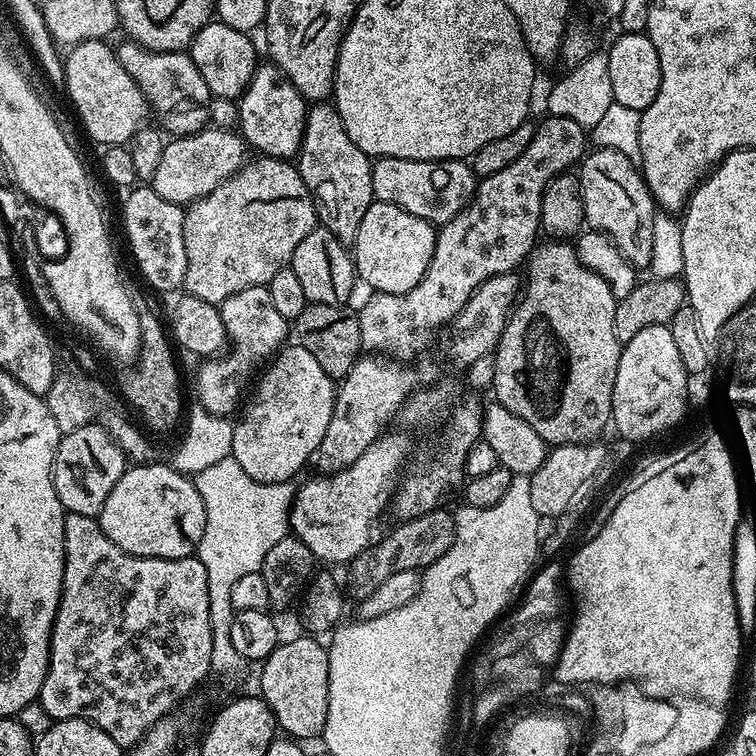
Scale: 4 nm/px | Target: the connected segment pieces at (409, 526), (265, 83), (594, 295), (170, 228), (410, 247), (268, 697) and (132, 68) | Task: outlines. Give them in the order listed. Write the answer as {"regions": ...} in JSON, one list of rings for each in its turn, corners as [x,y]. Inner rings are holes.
{"regions":[[[[443,507],[422,514],[413,520],[397,523],[392,533],[383,535],[376,543],[367,548],[362,554],[355,556],[346,566],[348,572],[342,576],[342,584],[347,595],[353,601],[365,600],[390,574],[398,574],[402,570],[423,570],[431,566],[452,545],[452,538],[456,533],[454,516],[451,511],[444,512]]],[[[271,62],[261,63],[256,69],[250,86],[240,96],[240,123],[238,131],[244,137],[245,145],[257,148],[260,156],[273,156],[276,160],[291,161],[300,151],[304,137],[304,122],[309,105],[304,96],[286,78],[278,65]]],[[[541,243],[527,261],[528,285],[525,288],[523,285],[522,295],[519,297],[518,303],[512,308],[508,320],[505,321],[504,327],[500,330],[500,341],[496,343],[494,349],[494,382],[491,391],[496,392],[495,399],[498,403],[506,410],[518,414],[518,418],[522,418],[522,422],[526,422],[544,439],[545,445],[582,444],[595,441],[599,437],[596,435],[604,427],[607,429],[610,424],[614,378],[616,377],[616,367],[620,361],[620,349],[622,347],[622,344],[614,336],[614,312],[617,299],[616,295],[610,290],[610,286],[606,286],[606,282],[602,278],[598,278],[598,274],[594,274],[594,270],[586,270],[586,266],[582,266],[578,262],[576,249],[571,243],[548,243],[552,244]]],[[[150,186],[133,187],[125,196],[128,197],[124,200],[124,232],[128,235],[128,248],[136,259],[137,270],[150,287],[160,292],[183,289],[186,278],[185,209],[159,197]]],[[[373,202],[366,210],[356,235],[354,263],[357,277],[363,283],[365,280],[373,293],[406,294],[406,290],[414,290],[430,266],[436,233],[433,225],[422,218],[414,218],[414,214],[406,214],[406,210],[398,206]]],[[[299,635],[293,640],[285,639],[277,644],[268,659],[259,665],[258,695],[266,702],[266,706],[270,706],[277,729],[297,741],[305,742],[324,735],[330,666],[327,647],[323,643],[320,645],[315,635]]],[[[121,40],[121,44],[115,45],[118,62],[122,62],[122,70],[126,70],[142,90],[154,120],[156,116],[155,123],[165,133],[173,137],[189,136],[209,127],[208,111],[214,97],[187,51],[155,52],[136,40]]]]}

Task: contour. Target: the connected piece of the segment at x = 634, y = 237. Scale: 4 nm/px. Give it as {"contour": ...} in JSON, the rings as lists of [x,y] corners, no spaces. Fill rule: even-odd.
{"contour":[[[596,148],[589,151],[578,165],[580,197],[584,219],[589,229],[605,232],[637,270],[647,269],[650,262],[650,245],[654,239],[655,201],[646,186],[644,177],[634,162],[618,150]]]}

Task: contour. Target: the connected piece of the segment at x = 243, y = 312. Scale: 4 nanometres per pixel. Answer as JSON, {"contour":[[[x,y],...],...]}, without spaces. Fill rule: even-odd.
{"contour":[[[262,284],[238,290],[238,294],[230,294],[230,298],[223,300],[218,307],[227,343],[229,345],[232,343],[232,353],[229,356],[220,354],[201,363],[204,365],[196,372],[196,392],[200,395],[199,407],[215,416],[228,418],[233,415],[232,411],[233,413],[237,411],[241,403],[240,395],[243,394],[248,379],[249,384],[253,379],[252,371],[271,361],[280,351],[285,343],[284,335],[287,332],[289,335],[290,324],[282,318],[282,314],[278,314],[274,301],[270,299],[270,290]]]}

